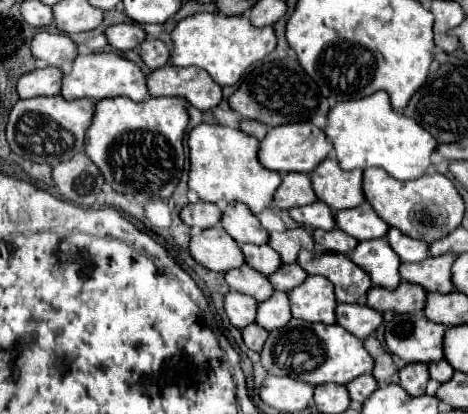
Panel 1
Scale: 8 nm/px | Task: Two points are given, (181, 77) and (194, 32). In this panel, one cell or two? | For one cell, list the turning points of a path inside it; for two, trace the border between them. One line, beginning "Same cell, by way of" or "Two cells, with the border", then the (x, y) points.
Two cells, with the border (169, 63), (173, 64), (174, 66), (195, 66), (199, 69), (204, 69), (213, 78), (213, 81), (217, 82), (222, 87)

